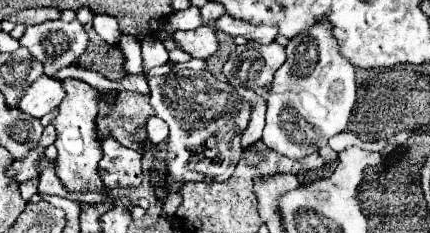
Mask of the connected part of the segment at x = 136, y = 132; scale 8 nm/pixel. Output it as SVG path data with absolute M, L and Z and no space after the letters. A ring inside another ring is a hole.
M118 92L114 106L106 106L104 102L100 102L100 138L104 138L104 134L112 134L120 144L144 152L144 142L148 140L146 118L154 114L148 98L148 94L142 96L136 92Z

